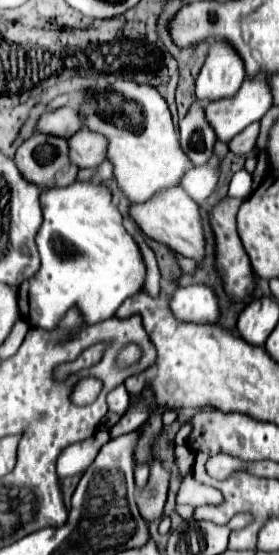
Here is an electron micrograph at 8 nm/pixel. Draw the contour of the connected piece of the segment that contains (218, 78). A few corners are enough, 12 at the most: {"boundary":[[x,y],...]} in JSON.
{"boundary":[[212,40],[196,80],[200,100],[236,94],[244,62]]}

